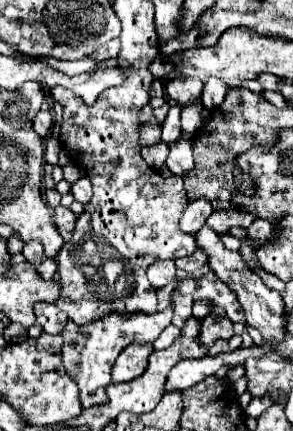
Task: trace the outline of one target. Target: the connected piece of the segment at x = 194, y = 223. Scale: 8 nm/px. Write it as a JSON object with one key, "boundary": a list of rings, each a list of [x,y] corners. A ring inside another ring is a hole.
{"boundary":[[[200,198],[200,200],[190,202],[182,214],[180,230],[184,230],[186,234],[196,234],[196,230],[200,230],[200,226],[204,226],[204,222],[210,214],[212,214],[212,204],[208,200]]]}

